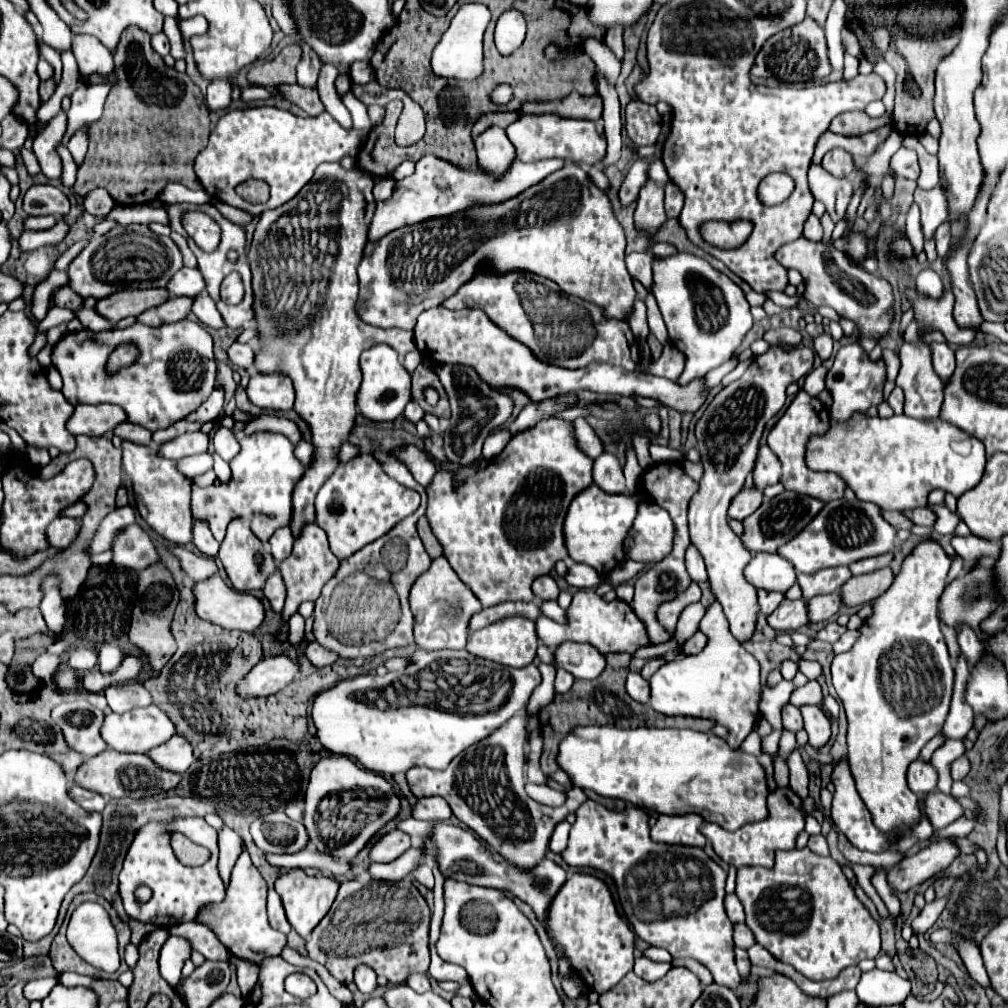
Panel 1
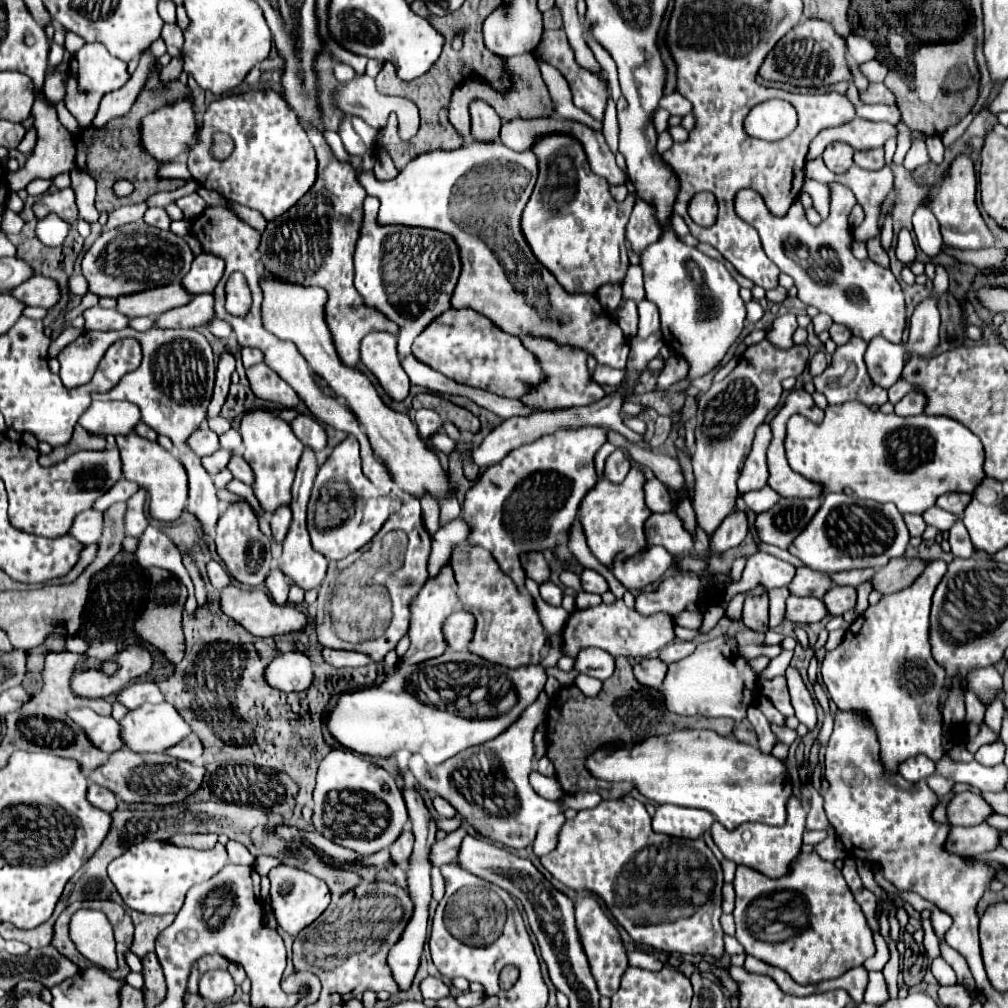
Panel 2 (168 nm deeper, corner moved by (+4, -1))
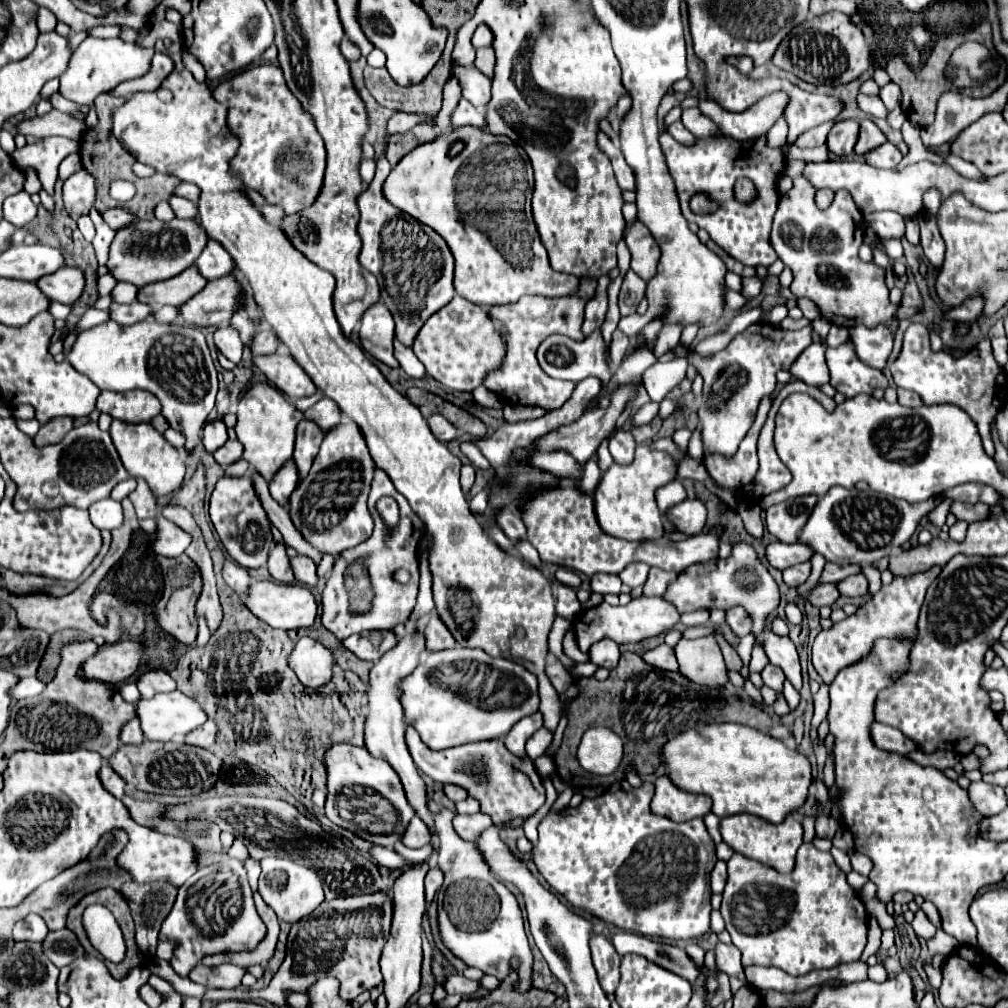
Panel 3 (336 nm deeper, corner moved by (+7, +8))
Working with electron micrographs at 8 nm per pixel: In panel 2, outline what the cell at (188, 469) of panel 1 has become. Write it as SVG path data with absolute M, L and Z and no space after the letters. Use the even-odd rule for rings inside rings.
M218 450L218 452L214 452L214 454L210 454L210 456L206 456L206 458L202 458L202 466L206 466L206 472L208 474L218 474L220 470L224 470L226 468L226 464L228 464L228 460L230 460L230 450Z

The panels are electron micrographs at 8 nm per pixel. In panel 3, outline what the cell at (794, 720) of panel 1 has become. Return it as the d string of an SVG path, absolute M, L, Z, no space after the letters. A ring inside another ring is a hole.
M765 665L765 669L761 671L761 677L763 677L763 683L767 687L771 687L773 691L783 691L783 681L785 681L785 675L781 673L781 669L777 665Z

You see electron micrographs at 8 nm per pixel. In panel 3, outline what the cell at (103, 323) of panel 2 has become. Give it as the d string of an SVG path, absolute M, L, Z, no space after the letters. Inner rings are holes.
M139 301L129 303L129 305L119 305L113 303L111 305L111 317L113 321L121 323L121 325L133 325L137 321L145 321L145 319L153 319L153 307L143 305Z

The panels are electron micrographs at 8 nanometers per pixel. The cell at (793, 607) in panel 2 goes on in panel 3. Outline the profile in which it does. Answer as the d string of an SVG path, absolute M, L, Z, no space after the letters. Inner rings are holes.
M825 583L825 585L817 585L811 593L809 593L809 601L815 607L823 607L823 605L833 605L837 599L841 597L839 589L835 583Z

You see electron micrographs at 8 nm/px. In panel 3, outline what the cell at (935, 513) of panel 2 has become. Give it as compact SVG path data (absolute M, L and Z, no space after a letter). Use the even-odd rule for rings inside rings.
M955 501L955 503L951 505L951 513L955 513L957 519L963 519L963 521L967 521L967 523L987 519L987 517L989 517L989 509L991 509L991 507L985 505L985 503L975 503L975 505L971 505L971 503Z

